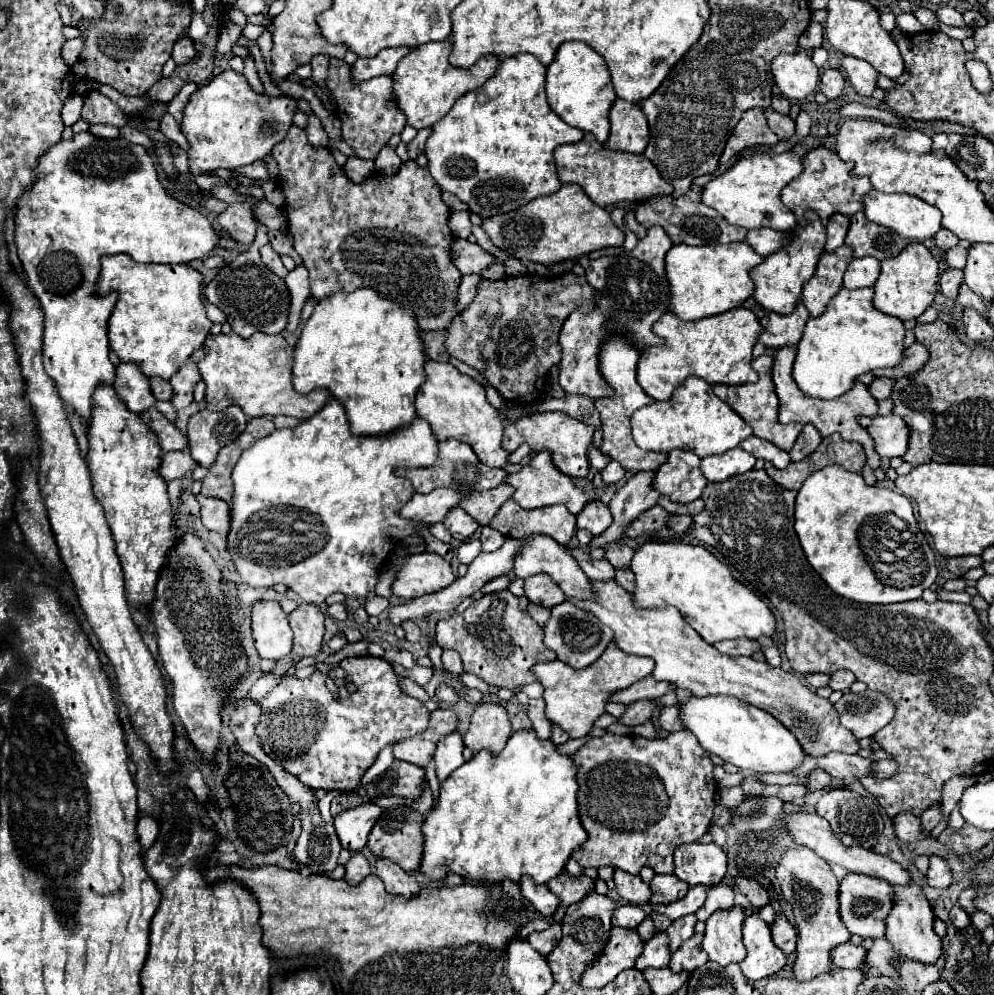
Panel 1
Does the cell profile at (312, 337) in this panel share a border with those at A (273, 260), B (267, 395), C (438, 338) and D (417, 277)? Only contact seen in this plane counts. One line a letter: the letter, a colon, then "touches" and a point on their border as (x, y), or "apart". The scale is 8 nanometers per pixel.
A: apart
B: touches (294, 387)
C: touches (422, 344)
D: touches (379, 295)

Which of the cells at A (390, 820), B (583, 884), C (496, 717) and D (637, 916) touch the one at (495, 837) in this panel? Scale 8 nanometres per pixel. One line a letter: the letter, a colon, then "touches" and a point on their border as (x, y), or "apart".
A: touches (422, 843)
B: touches (555, 876)
C: touches (499, 752)
D: apart

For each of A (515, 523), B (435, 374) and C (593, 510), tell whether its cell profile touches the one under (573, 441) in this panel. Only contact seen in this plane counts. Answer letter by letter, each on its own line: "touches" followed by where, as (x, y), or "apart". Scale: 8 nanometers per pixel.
A: apart
B: touches (501, 441)
C: apart

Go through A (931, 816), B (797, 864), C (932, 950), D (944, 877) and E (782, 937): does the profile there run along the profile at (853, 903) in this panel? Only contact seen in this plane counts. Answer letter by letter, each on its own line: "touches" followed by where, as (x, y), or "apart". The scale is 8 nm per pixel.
A: apart
B: touches (838, 910)
C: touches (888, 911)
D: apart
E: apart

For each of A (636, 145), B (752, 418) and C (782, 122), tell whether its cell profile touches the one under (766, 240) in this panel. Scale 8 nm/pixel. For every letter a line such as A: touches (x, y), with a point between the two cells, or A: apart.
A: apart
B: apart
C: apart

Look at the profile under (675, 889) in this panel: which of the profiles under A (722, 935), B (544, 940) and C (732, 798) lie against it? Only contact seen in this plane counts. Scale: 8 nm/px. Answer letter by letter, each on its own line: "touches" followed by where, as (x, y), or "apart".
A: apart
B: apart
C: apart

